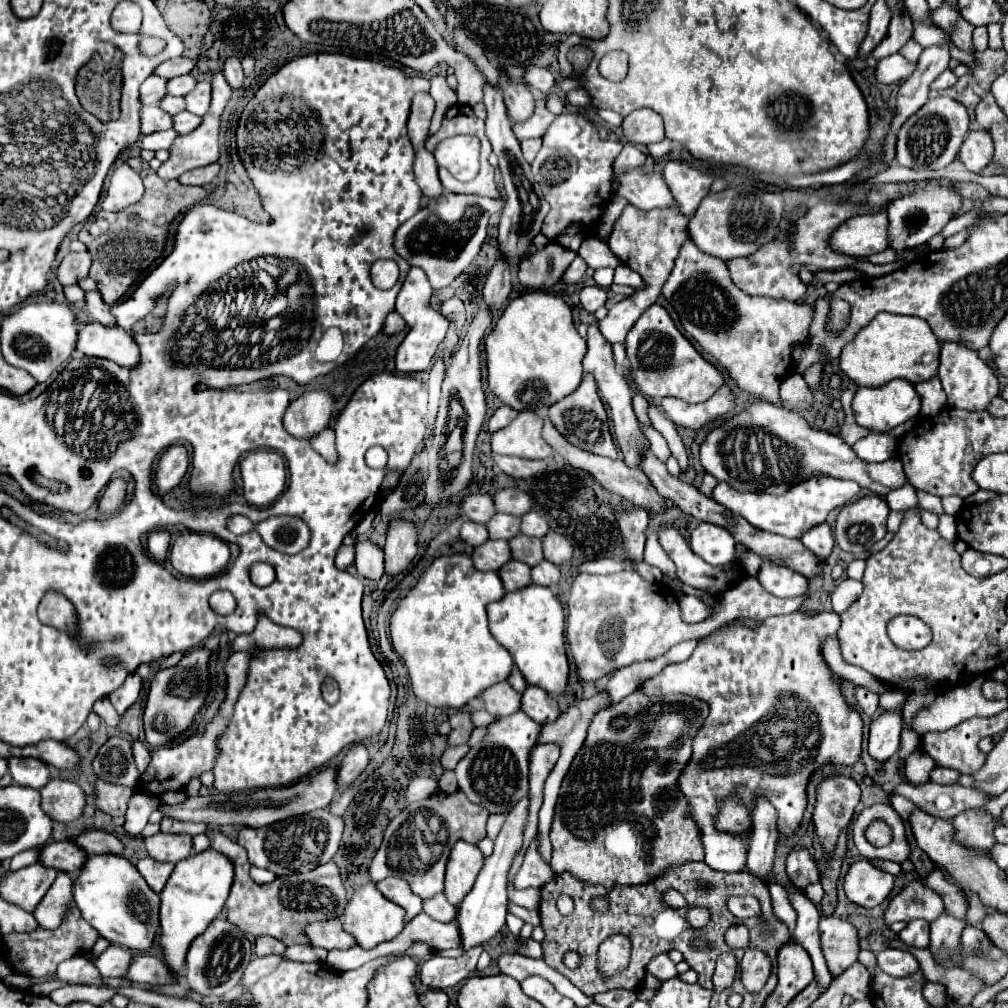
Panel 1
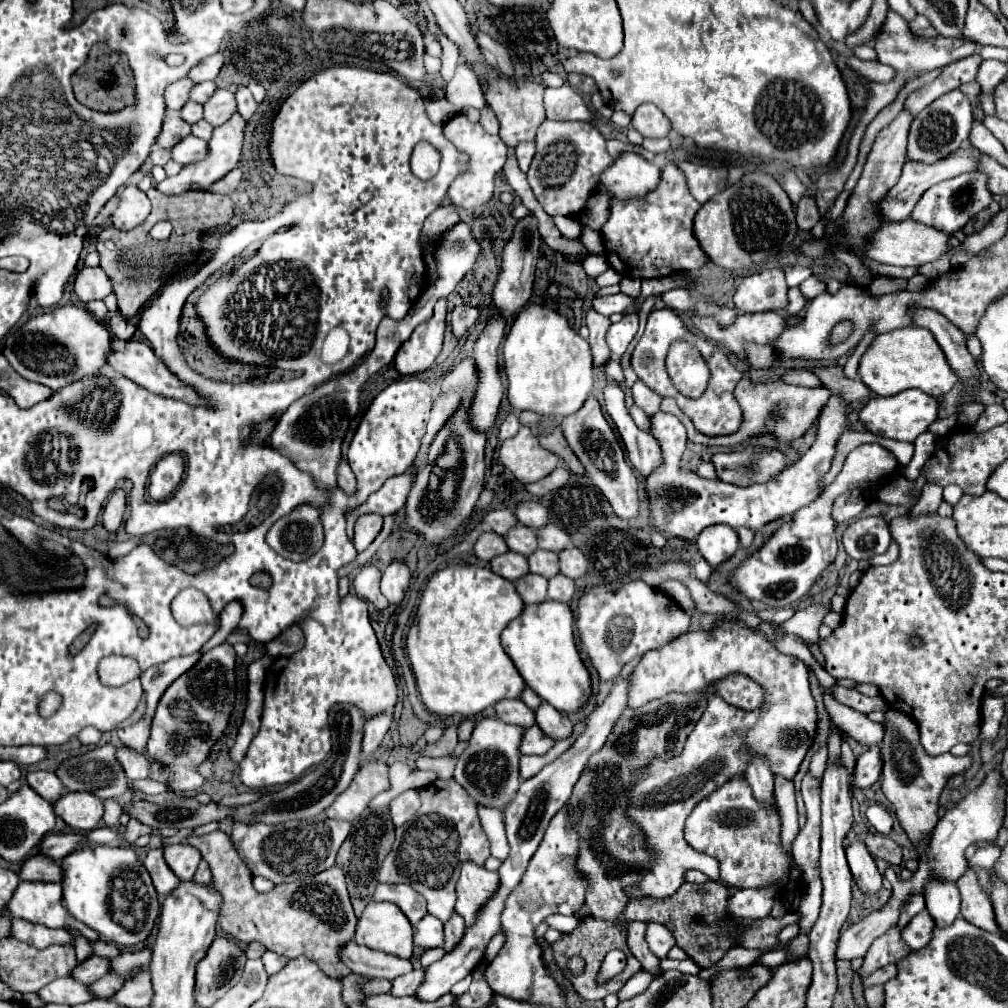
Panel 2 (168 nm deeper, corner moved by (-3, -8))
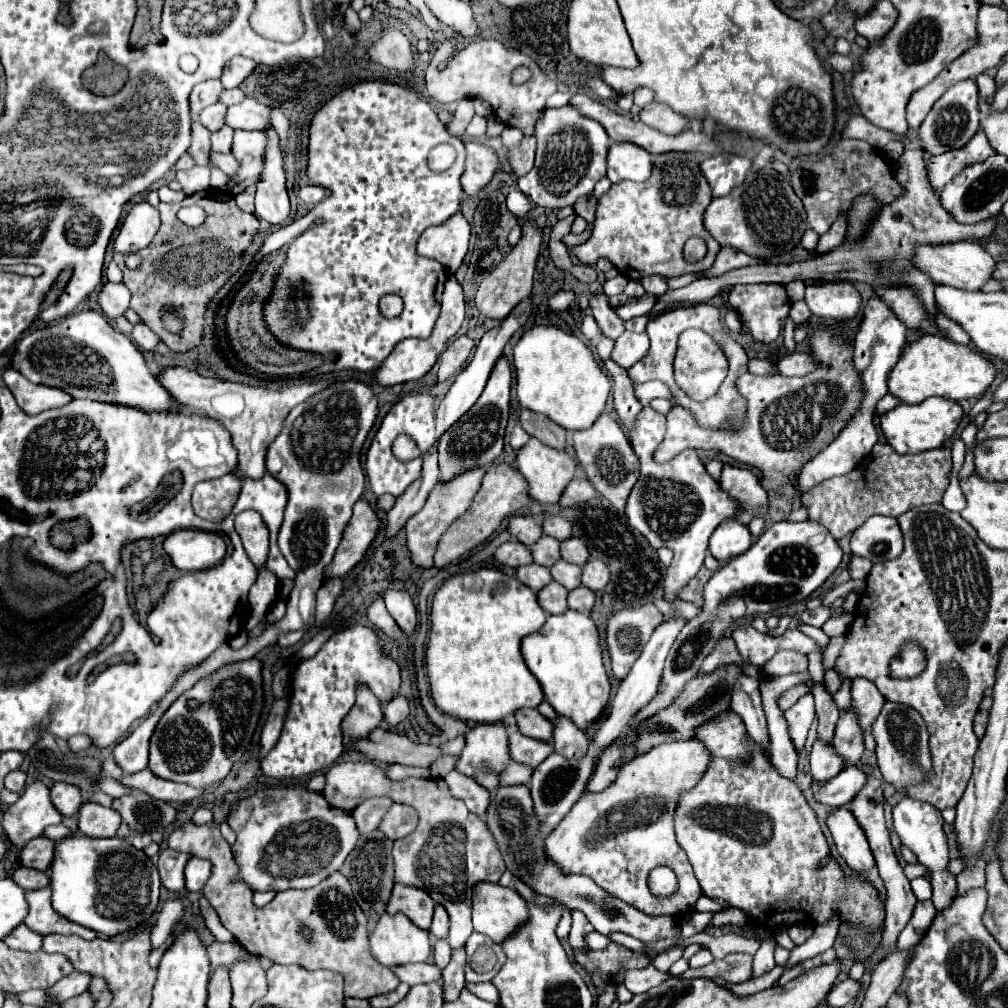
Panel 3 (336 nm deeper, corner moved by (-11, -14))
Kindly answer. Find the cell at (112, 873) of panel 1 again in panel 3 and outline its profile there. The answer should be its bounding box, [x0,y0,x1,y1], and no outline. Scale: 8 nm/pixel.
[50,832,160,938]

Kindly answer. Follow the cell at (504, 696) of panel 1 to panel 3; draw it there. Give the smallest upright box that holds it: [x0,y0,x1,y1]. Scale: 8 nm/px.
[514,708,552,740]

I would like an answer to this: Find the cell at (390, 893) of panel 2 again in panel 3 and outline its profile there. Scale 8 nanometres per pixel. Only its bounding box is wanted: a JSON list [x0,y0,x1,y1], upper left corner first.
[386,884,434,930]

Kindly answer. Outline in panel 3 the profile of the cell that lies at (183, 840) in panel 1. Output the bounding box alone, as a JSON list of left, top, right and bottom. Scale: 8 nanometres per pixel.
[184,856,212,892]

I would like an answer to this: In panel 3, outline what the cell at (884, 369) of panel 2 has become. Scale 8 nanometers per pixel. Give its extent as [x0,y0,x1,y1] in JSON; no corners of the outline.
[888,334,994,404]

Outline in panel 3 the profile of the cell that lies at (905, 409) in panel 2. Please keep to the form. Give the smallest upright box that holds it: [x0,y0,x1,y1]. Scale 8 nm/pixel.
[880,398,964,454]

